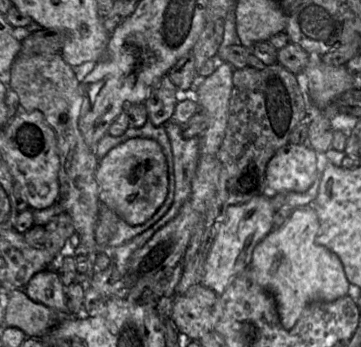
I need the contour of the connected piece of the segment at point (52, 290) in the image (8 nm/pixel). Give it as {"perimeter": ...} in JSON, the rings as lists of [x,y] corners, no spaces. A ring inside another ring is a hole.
{"perimeter":[[[41,271],[33,275],[26,285],[17,289],[21,289],[35,303],[47,306],[59,314],[69,314],[63,288],[55,271]]]}

